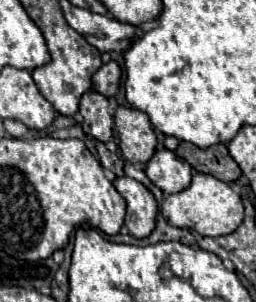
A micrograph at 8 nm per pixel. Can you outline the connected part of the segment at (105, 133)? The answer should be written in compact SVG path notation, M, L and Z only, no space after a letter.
M96 90L84 94L80 100L80 114L84 118L82 128L88 136L100 142L108 142L112 138L114 118L110 114L110 102L106 96Z

